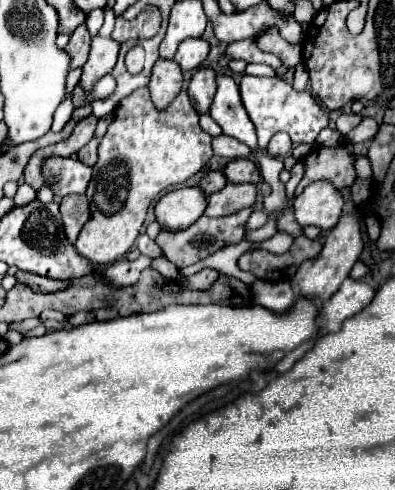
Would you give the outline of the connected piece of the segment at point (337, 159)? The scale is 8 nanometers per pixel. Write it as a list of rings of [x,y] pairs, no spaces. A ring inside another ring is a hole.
[[[317,147],[307,155],[307,175],[297,185],[295,195],[299,195],[307,185],[315,181],[329,181],[337,187],[351,187],[355,181],[353,155],[345,147]]]

